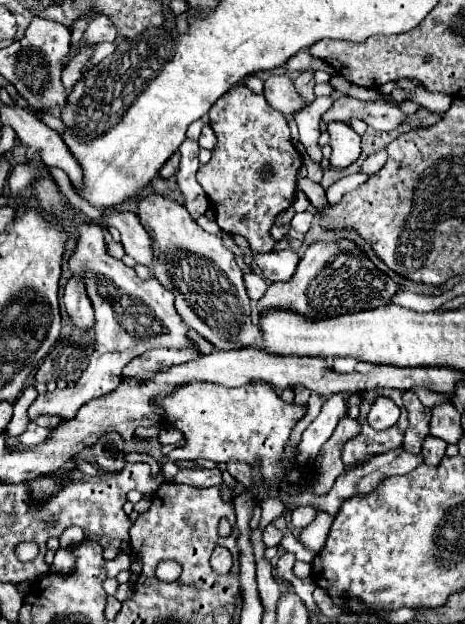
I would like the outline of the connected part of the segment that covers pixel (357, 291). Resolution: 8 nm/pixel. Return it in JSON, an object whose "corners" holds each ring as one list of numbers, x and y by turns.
{"corners":[[343,240,339,244,313,244,305,250,297,272,289,282,271,284,265,296,257,302,257,314,271,308,293,310,305,314,305,318,333,318,337,314,349,314,357,310,373,310,383,306,401,288,385,274,381,274,375,264,351,242]]}

